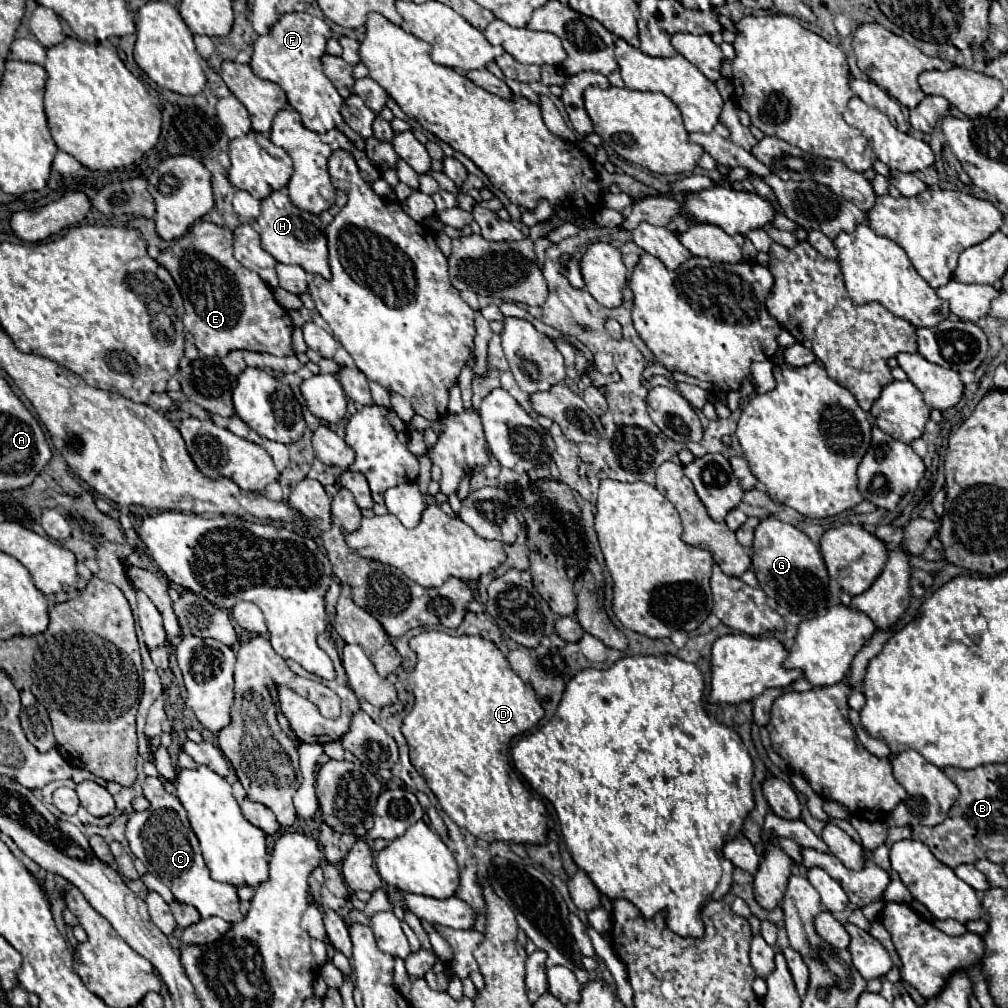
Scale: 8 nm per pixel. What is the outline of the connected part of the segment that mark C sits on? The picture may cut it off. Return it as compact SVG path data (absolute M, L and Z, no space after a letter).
M147 776L143 782L143 794L151 802L147 812L133 812L127 822L127 840L133 854L147 866L147 872L157 876L173 892L177 902L195 906L201 918L219 916L231 924L241 922L243 914L239 910L239 896L235 884L215 882L209 868L201 856L197 836L193 834L187 812L177 796L167 794L159 778Z

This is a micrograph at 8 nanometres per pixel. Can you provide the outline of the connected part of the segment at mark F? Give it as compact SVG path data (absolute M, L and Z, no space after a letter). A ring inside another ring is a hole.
M291 12L283 14L279 22L263 36L253 42L253 56L249 66L253 72L269 82L275 82L287 94L291 108L301 114L305 128L315 132L327 132L331 128L339 128L349 140L353 140L359 148L363 148L363 138L359 138L351 128L345 124L341 116L341 104L345 102L331 80L321 70L321 58L325 54L327 40L333 36L331 28L325 20L305 14L305 12Z

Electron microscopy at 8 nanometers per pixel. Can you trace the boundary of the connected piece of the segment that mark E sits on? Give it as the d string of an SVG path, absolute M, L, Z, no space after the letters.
M199 220L191 226L191 230L179 238L173 246L163 250L157 258L157 262L169 270L175 284L179 286L179 292L183 296L185 314L183 314L183 326L185 326L185 340L195 344L197 350L203 356L225 356L231 350L251 350L251 352L265 352L273 356L291 356L291 334L293 324L291 316L285 308L281 308L275 302L273 290L257 276L257 272L247 270L241 266L233 256L233 234L229 228L221 228L213 222Z

